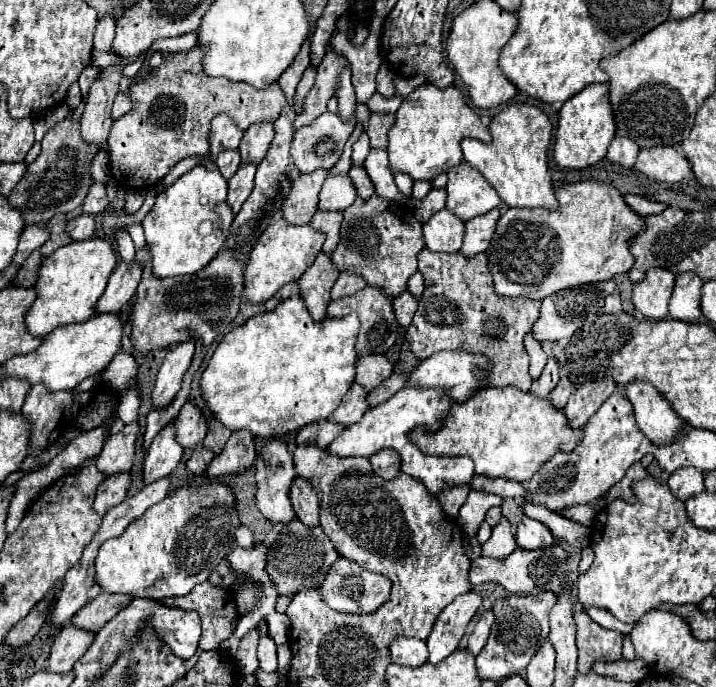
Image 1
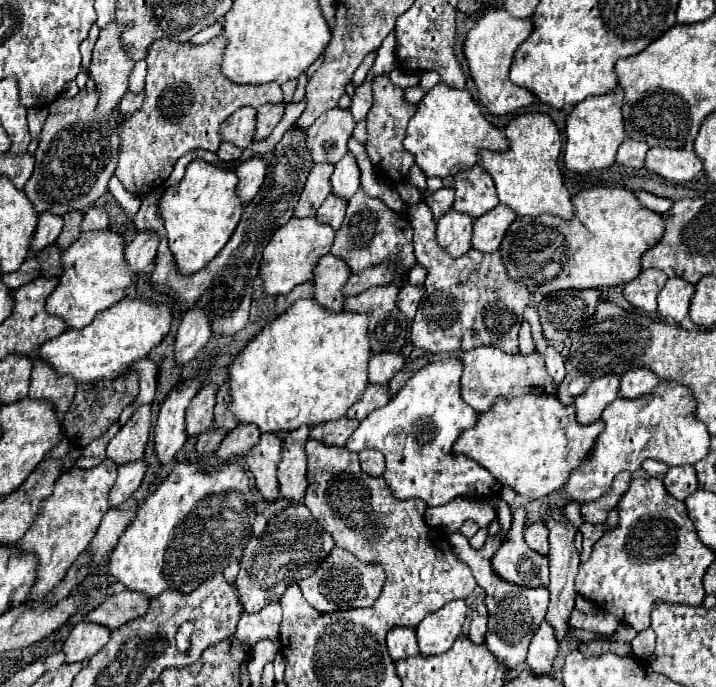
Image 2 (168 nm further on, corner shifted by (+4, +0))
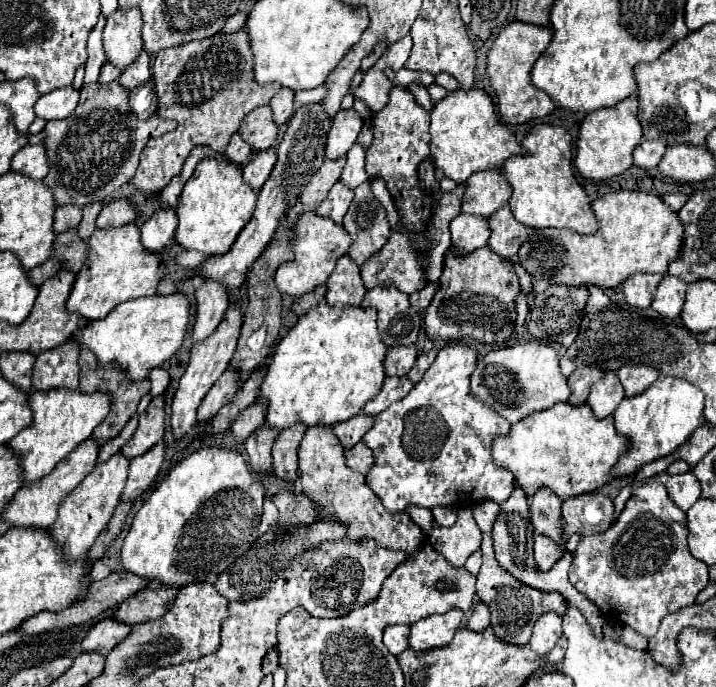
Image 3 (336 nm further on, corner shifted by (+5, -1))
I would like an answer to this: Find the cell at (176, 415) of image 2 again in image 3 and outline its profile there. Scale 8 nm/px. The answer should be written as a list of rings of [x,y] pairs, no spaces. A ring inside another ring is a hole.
[[[231,304],[223,316],[223,320],[219,322],[219,326],[201,342],[197,342],[191,350],[191,360],[189,366],[185,370],[185,374],[181,376],[179,388],[175,392],[173,404],[171,404],[171,426],[173,426],[173,434],[177,438],[181,438],[185,432],[189,432],[189,428],[195,424],[195,414],[197,408],[201,404],[201,400],[205,398],[205,394],[209,392],[209,388],[213,386],[213,382],[225,372],[225,368],[229,366],[233,352],[237,348],[237,340],[241,334],[241,324],[243,324],[243,314],[241,314],[241,306],[239,304]]]

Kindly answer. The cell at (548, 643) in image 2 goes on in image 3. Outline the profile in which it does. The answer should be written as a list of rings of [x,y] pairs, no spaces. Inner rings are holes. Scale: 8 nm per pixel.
[[[547,612],[535,622],[529,644],[537,654],[547,654],[557,644],[561,634],[563,634],[561,632],[561,616],[557,616],[555,612]]]

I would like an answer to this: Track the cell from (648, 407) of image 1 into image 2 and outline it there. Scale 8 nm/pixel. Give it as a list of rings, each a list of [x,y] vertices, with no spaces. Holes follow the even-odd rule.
[[[630,369],[622,375],[620,381],[620,395],[628,397],[628,399],[636,399],[642,397],[646,393],[652,393],[654,387],[658,387],[660,379],[648,371],[648,369]]]

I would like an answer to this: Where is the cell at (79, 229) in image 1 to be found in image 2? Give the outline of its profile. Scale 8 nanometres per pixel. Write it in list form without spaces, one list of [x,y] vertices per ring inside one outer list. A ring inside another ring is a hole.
[[[102,205],[92,207],[84,213],[82,231],[94,231],[94,229],[106,229],[106,227],[108,227],[108,213]]]

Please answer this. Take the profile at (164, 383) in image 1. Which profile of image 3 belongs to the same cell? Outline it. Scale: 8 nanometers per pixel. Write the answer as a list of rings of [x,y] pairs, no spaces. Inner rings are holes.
[[[215,280],[201,282],[201,286],[195,290],[195,298],[197,298],[197,320],[193,326],[193,342],[201,342],[221,322],[229,306],[229,298],[227,288]]]

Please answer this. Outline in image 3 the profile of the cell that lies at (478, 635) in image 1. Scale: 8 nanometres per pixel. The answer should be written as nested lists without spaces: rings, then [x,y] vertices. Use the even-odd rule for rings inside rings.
[[[477,602],[477,604],[475,604],[473,614],[471,614],[467,626],[469,626],[471,630],[475,630],[475,632],[483,632],[483,630],[489,626],[489,608],[487,608],[483,602]]]

